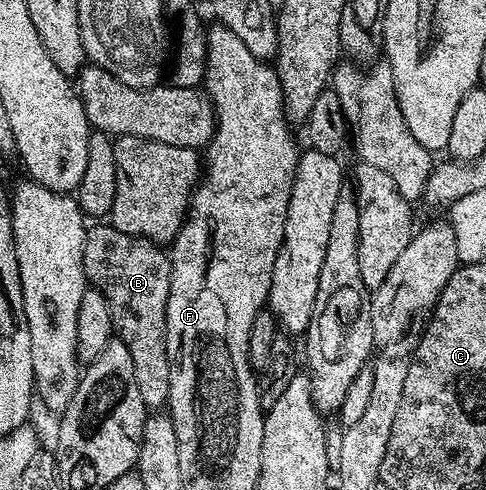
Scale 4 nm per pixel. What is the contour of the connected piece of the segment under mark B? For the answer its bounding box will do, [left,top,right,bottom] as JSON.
[83,222,171,410]

